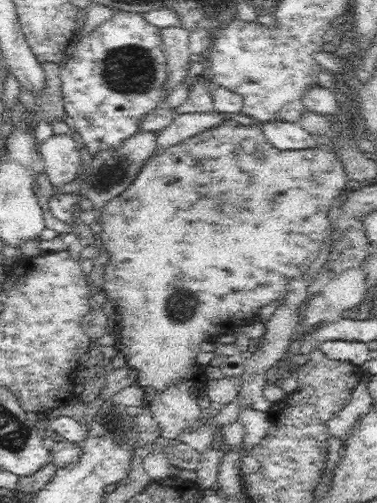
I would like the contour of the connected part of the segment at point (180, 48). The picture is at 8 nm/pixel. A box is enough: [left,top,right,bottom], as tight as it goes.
[161,26,194,94]

